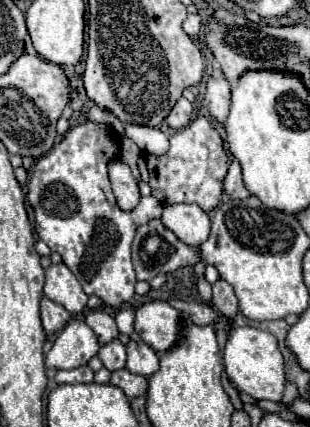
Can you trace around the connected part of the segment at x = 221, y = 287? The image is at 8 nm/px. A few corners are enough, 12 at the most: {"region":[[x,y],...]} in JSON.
{"region":[[224,280],[212,286],[212,304],[226,318],[238,314],[238,298]]}

